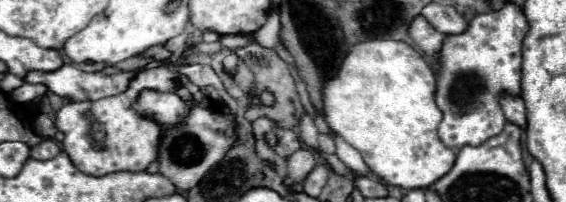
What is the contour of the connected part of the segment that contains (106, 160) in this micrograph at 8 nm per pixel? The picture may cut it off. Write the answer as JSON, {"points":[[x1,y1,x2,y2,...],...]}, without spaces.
{"points":[[154,67,138,73,130,89,122,95,102,101,70,101,56,113,56,127,64,133,62,149,82,173,102,177,116,171,146,171,146,167,156,159,160,125,148,121,144,115,132,109,132,101,142,89,174,91,180,97,190,97,190,91,180,85,174,71,170,71,168,67]]}

